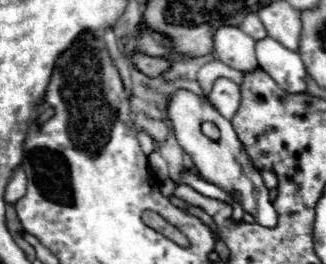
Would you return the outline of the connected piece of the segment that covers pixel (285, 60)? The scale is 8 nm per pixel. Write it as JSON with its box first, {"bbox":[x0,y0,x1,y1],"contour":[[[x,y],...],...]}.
{"bbox":[256,36,306,94],"contour":[[[266,36],[256,42],[256,58],[260,68],[270,74],[280,88],[292,94],[306,92],[306,68],[298,52],[288,50]]]}

